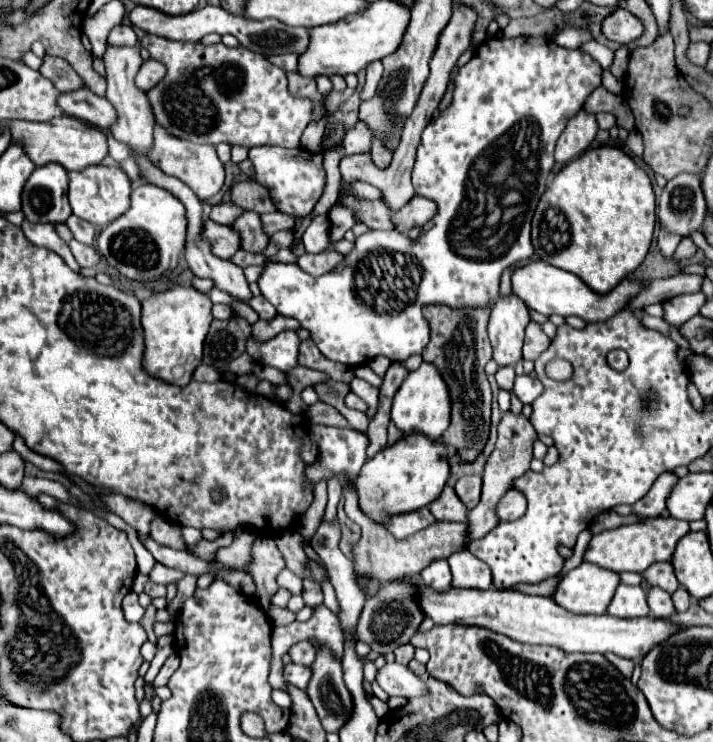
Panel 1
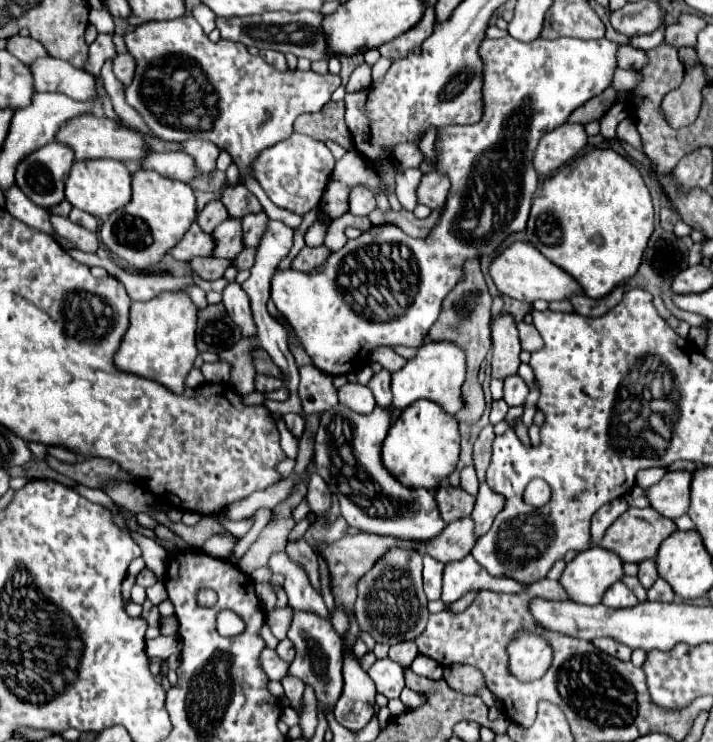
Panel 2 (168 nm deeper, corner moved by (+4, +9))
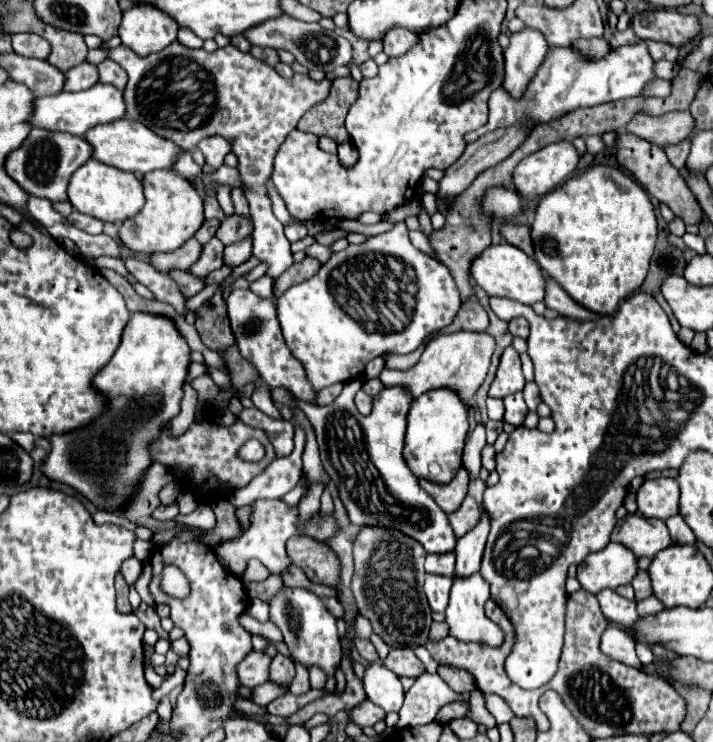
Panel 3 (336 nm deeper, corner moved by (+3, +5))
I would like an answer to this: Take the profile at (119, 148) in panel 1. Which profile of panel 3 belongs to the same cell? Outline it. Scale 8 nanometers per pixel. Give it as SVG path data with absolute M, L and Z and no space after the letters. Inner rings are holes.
M208 137L208 139L202 139L198 149L204 153L206 157L206 165L210 165L212 169L218 169L226 157L226 153L230 153L230 147L228 147L228 141L226 139L220 139L220 137Z

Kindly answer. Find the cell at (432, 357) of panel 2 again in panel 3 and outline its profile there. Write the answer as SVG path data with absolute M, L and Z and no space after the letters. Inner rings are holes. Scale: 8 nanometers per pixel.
M470 331L450 333L450 335L432 339L426 345L420 361L412 369L408 371L384 369L380 373L380 379L386 387L404 387L406 393L412 395L414 399L430 389L444 387L444 389L454 391L466 405L470 405L474 393L478 391L478 387L482 385L488 373L492 353L494 353L494 339L488 333L470 333Z

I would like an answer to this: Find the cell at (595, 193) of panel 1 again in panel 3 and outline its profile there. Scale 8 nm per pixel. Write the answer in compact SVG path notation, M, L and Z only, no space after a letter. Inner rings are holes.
M596 165L546 193L532 223L536 261L572 299L596 313L616 311L620 299L642 285L656 233L656 213L644 187L618 167L604 165Z

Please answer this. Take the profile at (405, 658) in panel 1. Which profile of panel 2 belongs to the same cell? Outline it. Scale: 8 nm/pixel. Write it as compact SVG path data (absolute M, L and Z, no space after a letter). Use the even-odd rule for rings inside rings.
M403 641L403 643L397 643L389 649L389 659L399 663L401 667L411 667L413 659L419 655L417 647L415 647L415 641Z

